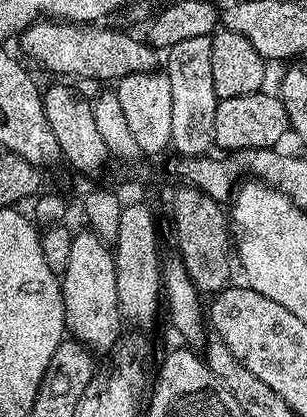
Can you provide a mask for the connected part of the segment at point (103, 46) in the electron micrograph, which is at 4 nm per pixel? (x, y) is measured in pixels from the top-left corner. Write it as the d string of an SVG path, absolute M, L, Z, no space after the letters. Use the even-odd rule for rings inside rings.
M40 20L21 35L23 50L51 74L76 74L79 78L96 78L99 82L118 80L130 74L150 74L161 58L154 46L142 37L134 38L123 30L110 30L107 24Z

